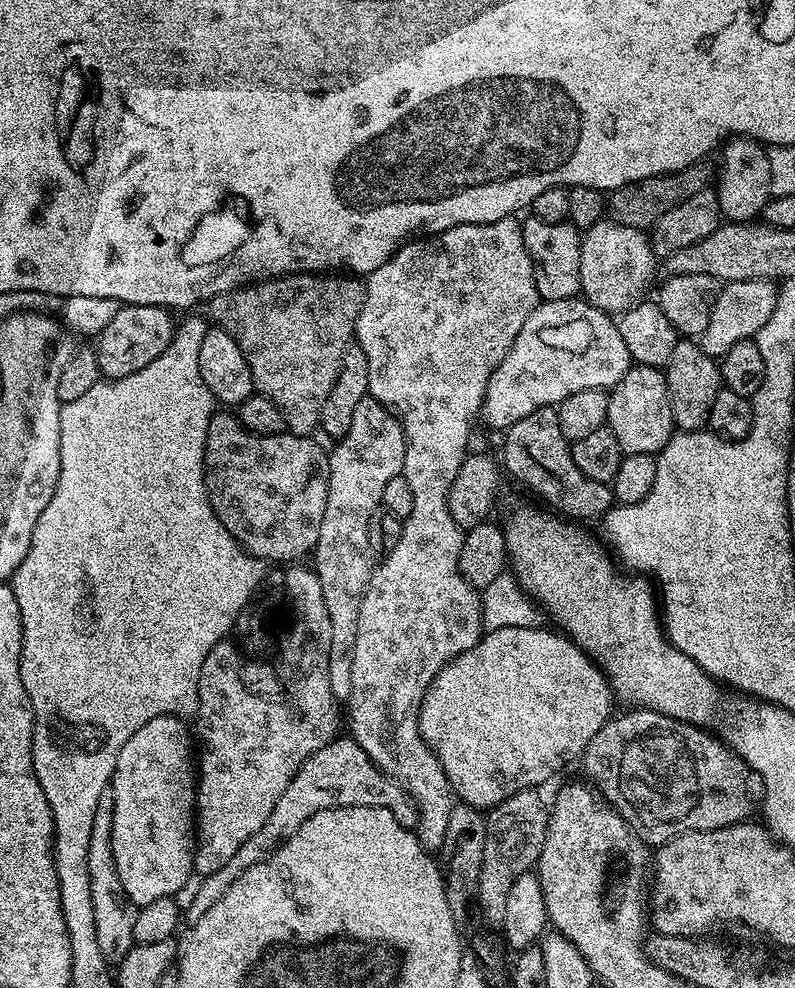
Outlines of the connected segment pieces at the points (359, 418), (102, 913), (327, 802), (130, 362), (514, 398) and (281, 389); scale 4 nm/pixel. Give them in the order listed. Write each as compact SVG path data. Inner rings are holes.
M365 402L355 408L354 418L350 418L350 430L339 437L335 444L336 449L331 449L328 457L330 486L326 494L326 514L322 514L322 526L318 530L318 542L314 549L314 571L318 582L322 582L322 602L326 602L326 614L330 614L330 686L337 701L344 702L350 694L350 662L354 658L358 610L374 567L368 523L380 508L382 489L385 488L386 482L403 473L404 431L400 421L388 409L375 402Z
M98 826L90 830L90 896L94 901L95 929L98 933L98 948L108 959L109 965L116 966L128 951L136 944L134 938L134 922L138 906L122 890L122 878L118 878L118 866L114 866L114 850L112 849L112 829Z
M351 738L331 740L326 746L322 746L322 750L310 754L310 758L306 758L306 762L302 762L298 774L294 774L290 789L290 800L291 796L292 821L290 824L292 828L302 826L302 822L306 822L306 818L318 814L320 810L330 810L342 806L374 806L382 810L390 810L390 814L394 814L394 818L398 818L398 822L402 822L402 826L411 829L417 827L417 805L413 804L411 798L385 772L378 770L378 766L374 766L374 762L370 762L370 758L364 753L362 746L358 746L358 742Z
M125 304L117 307L107 317L105 329L95 337L94 351L98 358L100 375L105 380L126 378L126 374L141 372L166 346L170 346L176 332L177 321L172 320L173 313L162 306L138 306Z
M583 298L543 301L537 304L530 318L526 318L522 330L518 330L518 338L514 338L514 346L510 346L506 358L502 358L494 374L490 374L484 395L482 424L484 420L488 428L506 430L514 422L522 422L526 414L534 414L539 408L558 406L570 398L570 394L578 394L578 390L610 390L633 363L626 342L622 342L622 334L618 334L616 320L609 313L598 310Z
M297 272L291 276L274 276L266 280L261 280L255 284L246 284L242 288L236 288L232 292L218 294L212 300L207 301L207 315L215 327L226 330L234 342L238 342L238 350L242 350L242 358L246 358L246 366L250 366L253 389L259 395L270 398L280 409L284 411L284 417L288 423L288 431L293 436L307 436L317 431L322 414L322 402L326 402L326 394L330 394L330 386L338 378L338 370L342 362L342 354L350 347L354 340L356 331L356 319L362 310L364 301L364 285L355 275L352 274L313 274L310 272Z

